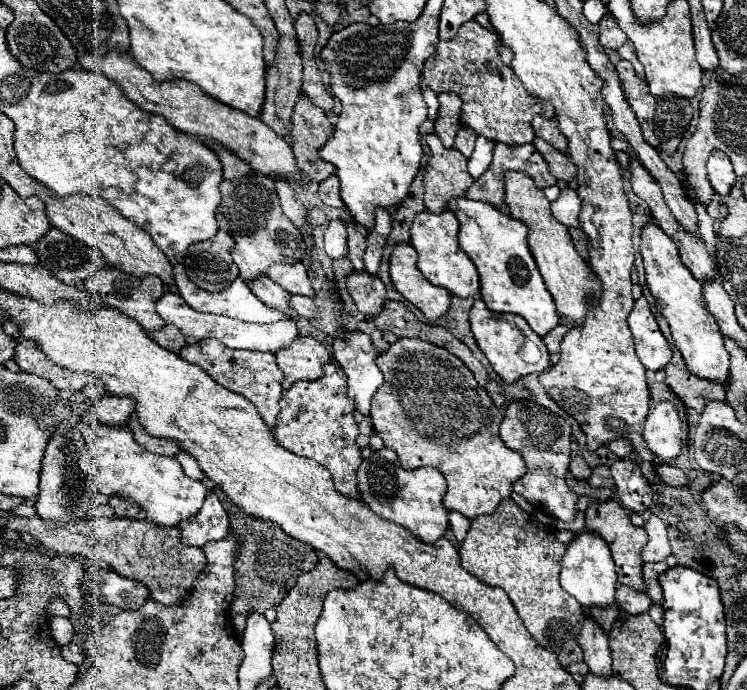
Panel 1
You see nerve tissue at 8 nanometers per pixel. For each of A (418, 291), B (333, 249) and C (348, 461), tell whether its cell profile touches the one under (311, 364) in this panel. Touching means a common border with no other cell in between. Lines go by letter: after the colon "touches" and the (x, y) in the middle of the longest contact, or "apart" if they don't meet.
A: apart
B: apart
C: touches (310, 380)

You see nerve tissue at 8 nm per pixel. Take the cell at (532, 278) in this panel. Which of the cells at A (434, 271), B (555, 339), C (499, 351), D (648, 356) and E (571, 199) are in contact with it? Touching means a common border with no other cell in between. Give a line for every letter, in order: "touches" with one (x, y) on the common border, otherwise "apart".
A: touches (464, 251)
B: touches (551, 329)
C: touches (528, 324)
D: apart
E: apart

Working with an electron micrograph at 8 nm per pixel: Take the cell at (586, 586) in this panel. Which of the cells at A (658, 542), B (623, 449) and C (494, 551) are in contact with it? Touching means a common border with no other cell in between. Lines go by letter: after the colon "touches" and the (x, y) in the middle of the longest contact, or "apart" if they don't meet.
A: apart
B: apart
C: touches (562, 586)

